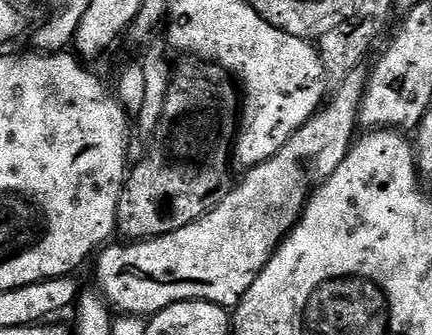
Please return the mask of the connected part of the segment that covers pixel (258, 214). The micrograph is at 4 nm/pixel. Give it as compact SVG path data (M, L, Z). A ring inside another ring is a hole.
M364 68L348 73L336 86L333 98L331 93L309 122L299 127L299 131L291 135L289 142L277 154L248 170L242 176L245 178L242 179L241 185L234 184L227 196L195 223L179 227L179 231L171 231L162 237L152 237L150 241L110 244L102 248L96 258L96 288L106 302L121 315L152 315L180 301L210 301L216 305L236 307L243 295L247 295L247 287L255 283L265 264L273 258L277 246L297 226L301 210L304 209L305 202L309 200L313 190L331 175L335 175L339 163L343 163L349 150L353 148L353 131L359 127L366 80L367 73Z

